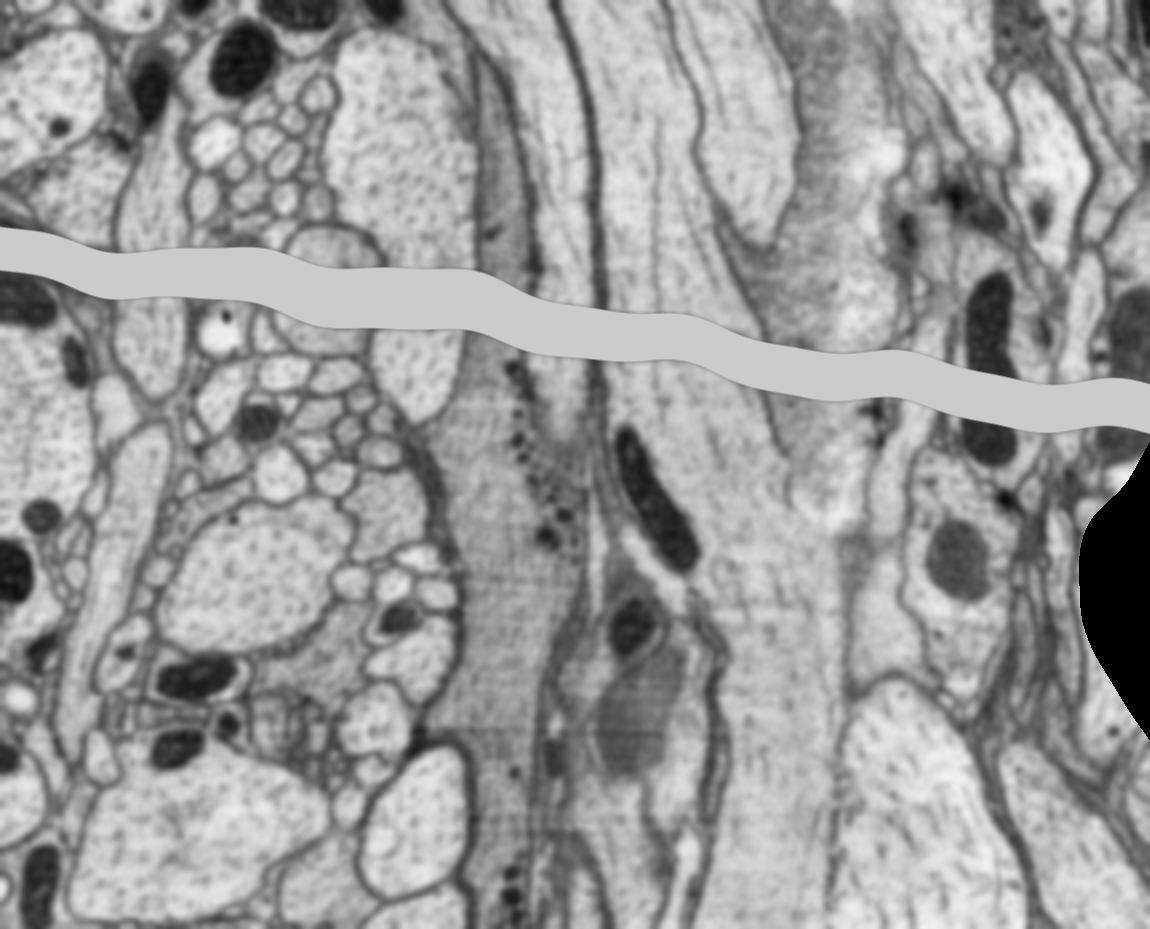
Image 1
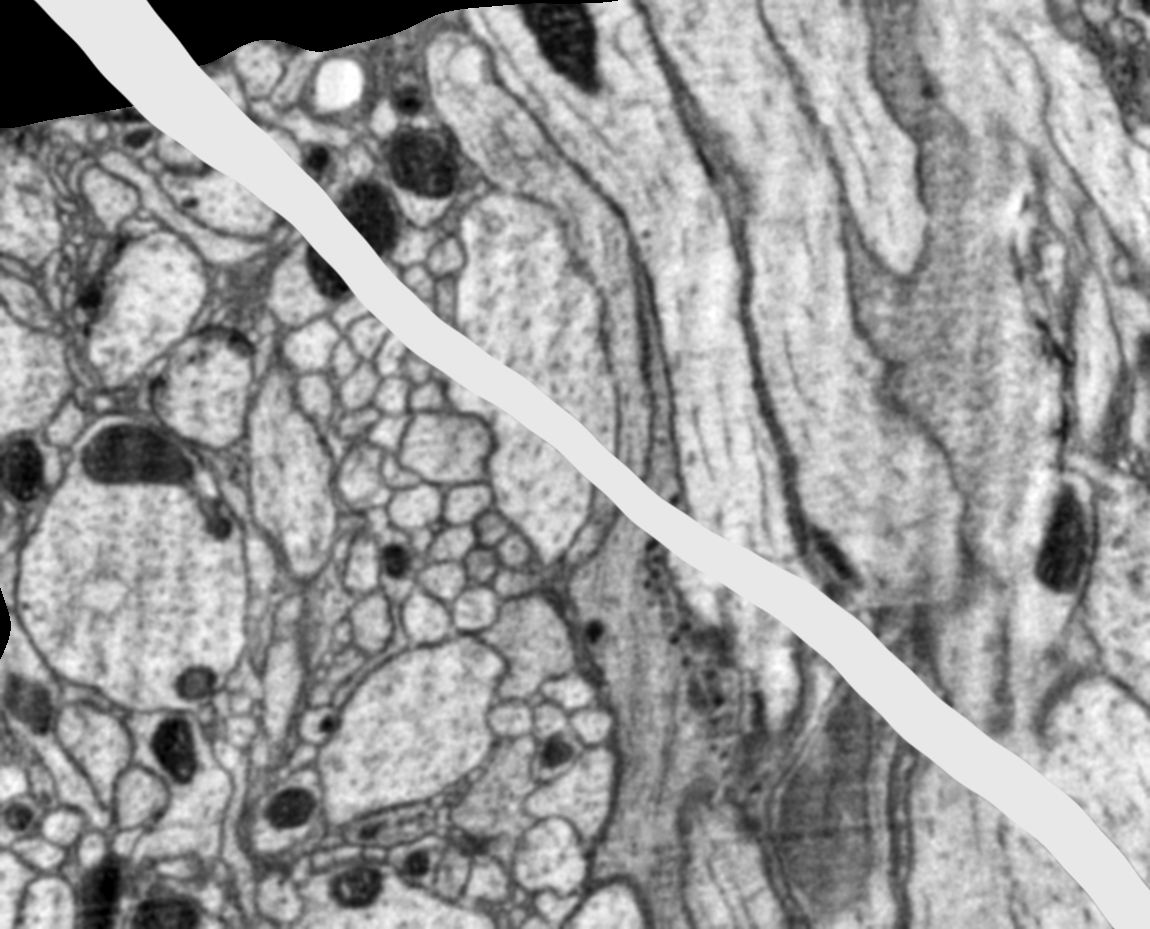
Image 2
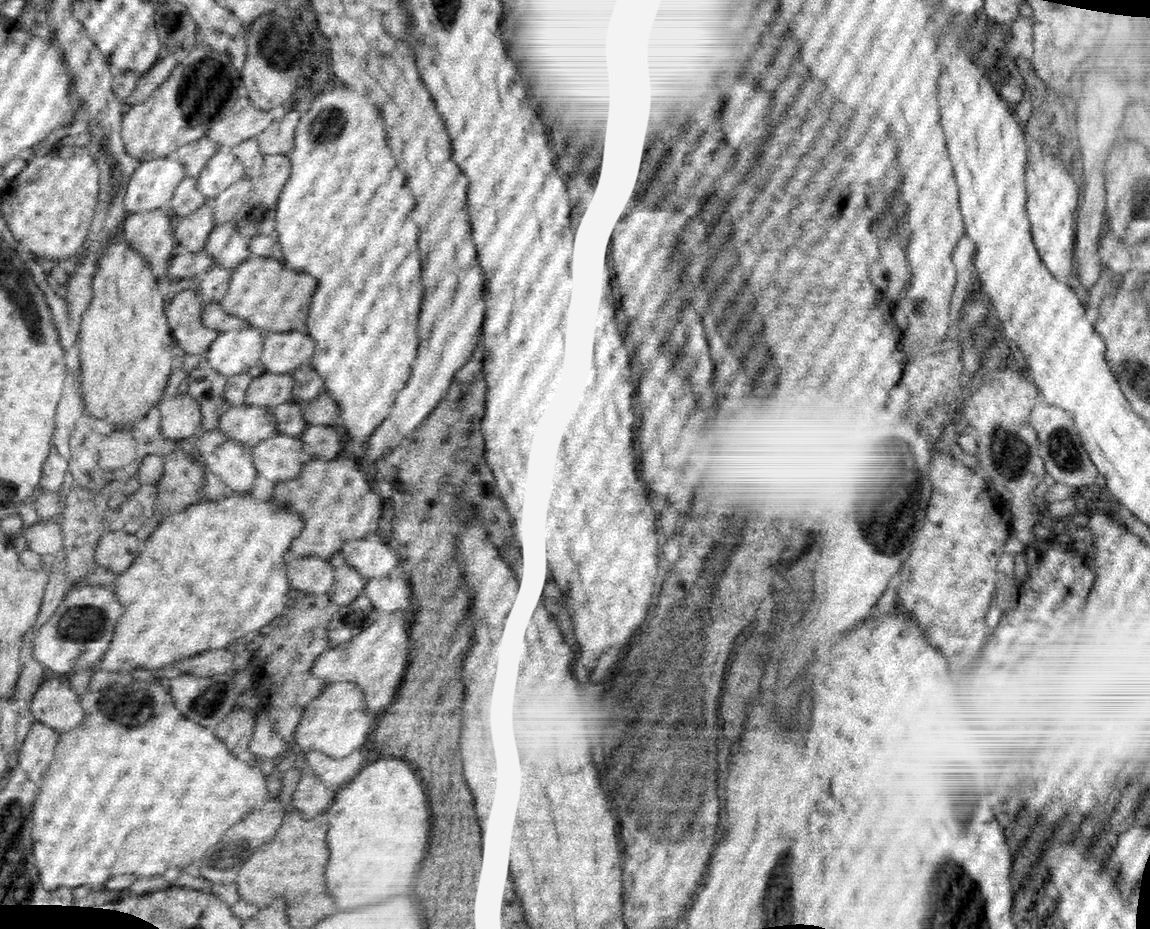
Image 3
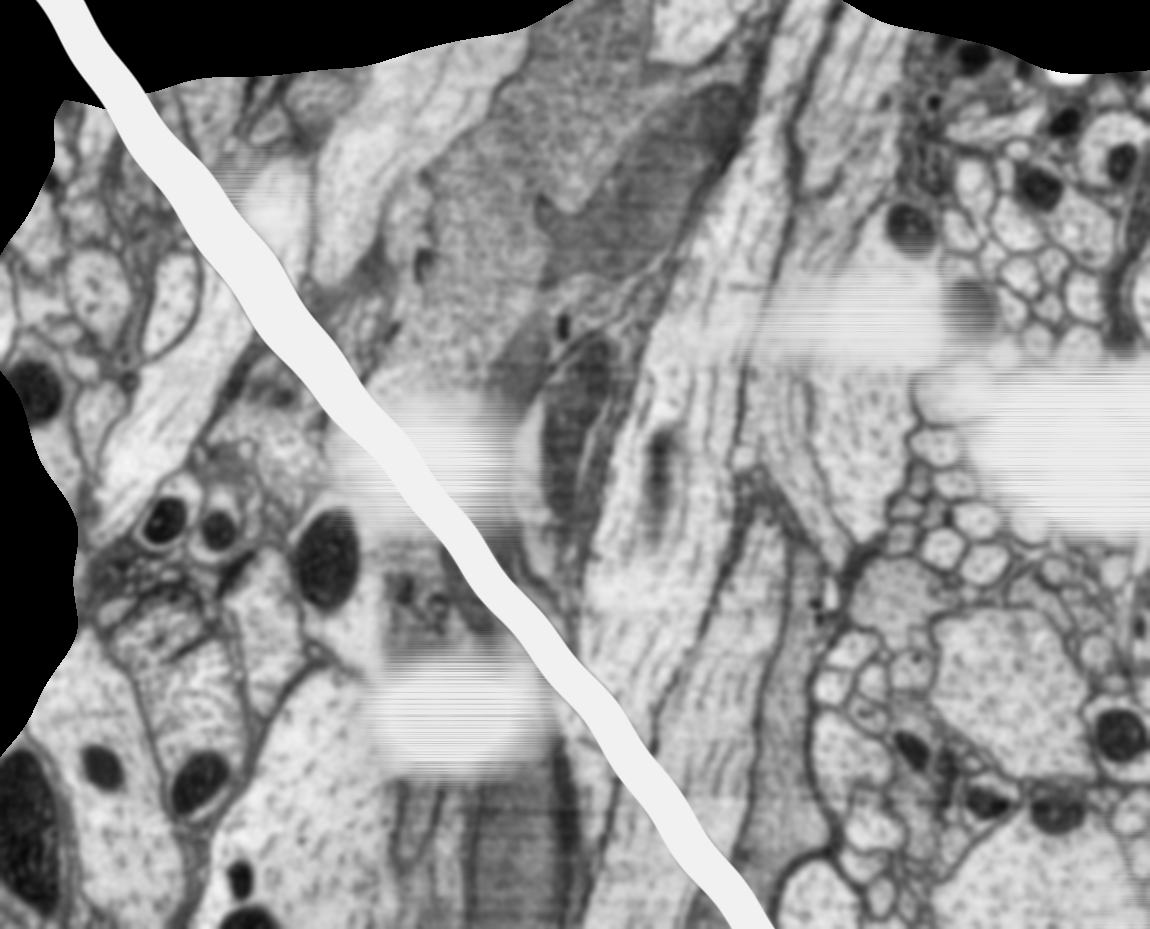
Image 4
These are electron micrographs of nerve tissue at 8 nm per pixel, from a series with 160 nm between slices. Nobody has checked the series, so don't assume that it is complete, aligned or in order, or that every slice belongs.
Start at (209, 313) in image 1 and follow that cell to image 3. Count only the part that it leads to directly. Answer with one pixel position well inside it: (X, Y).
(182, 313)

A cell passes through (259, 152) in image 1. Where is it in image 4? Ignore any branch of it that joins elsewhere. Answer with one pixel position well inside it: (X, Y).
(1022, 272)

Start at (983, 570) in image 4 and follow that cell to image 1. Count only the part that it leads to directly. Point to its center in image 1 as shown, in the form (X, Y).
(277, 476)

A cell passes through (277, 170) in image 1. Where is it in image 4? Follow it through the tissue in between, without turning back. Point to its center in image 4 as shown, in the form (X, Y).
(1018, 314)

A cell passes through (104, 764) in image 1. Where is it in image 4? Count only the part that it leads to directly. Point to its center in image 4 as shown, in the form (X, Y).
(1132, 817)

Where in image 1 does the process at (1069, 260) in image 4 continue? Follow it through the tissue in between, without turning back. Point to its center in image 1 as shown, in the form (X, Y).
(258, 109)

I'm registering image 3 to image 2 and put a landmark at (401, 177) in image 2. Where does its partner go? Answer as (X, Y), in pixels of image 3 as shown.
(259, 44)

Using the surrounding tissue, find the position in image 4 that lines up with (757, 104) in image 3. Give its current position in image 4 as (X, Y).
(517, 163)

